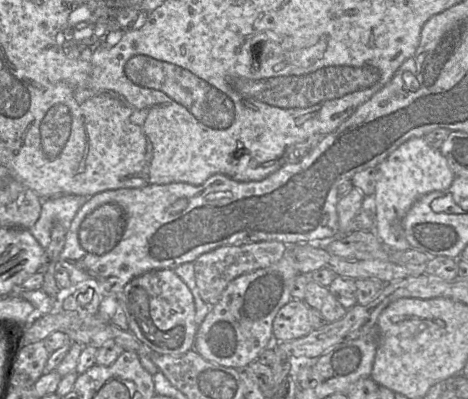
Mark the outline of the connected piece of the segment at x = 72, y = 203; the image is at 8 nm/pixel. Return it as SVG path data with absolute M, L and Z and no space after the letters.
M65 195L42 200L41 213L36 223L28 229L38 243L46 249L51 241L51 230L60 224L68 230L78 210L90 197Z

